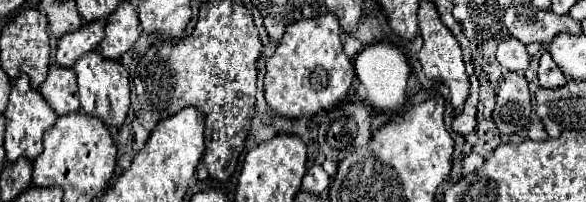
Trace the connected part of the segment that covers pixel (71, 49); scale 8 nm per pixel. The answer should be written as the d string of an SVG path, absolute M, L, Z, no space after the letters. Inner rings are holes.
M104 21L84 23L78 31L68 33L58 41L58 53L56 53L58 65L74 67L78 57L98 49L98 43L102 41L102 37L104 37Z

